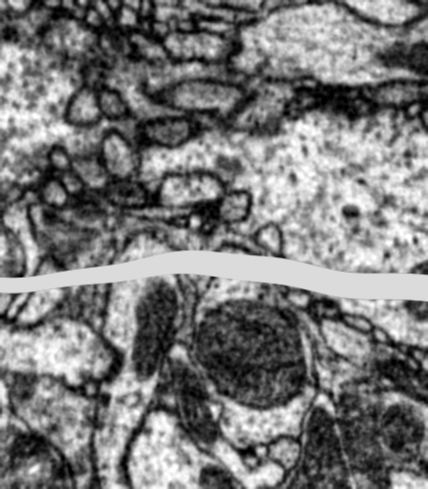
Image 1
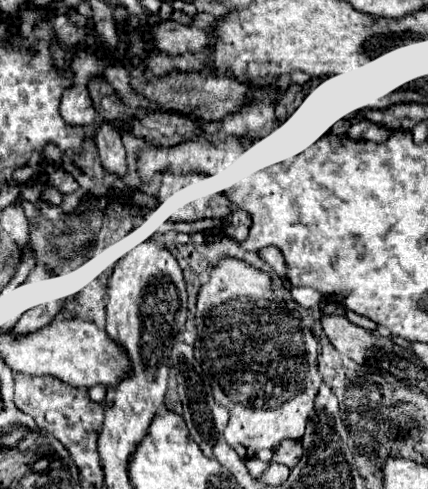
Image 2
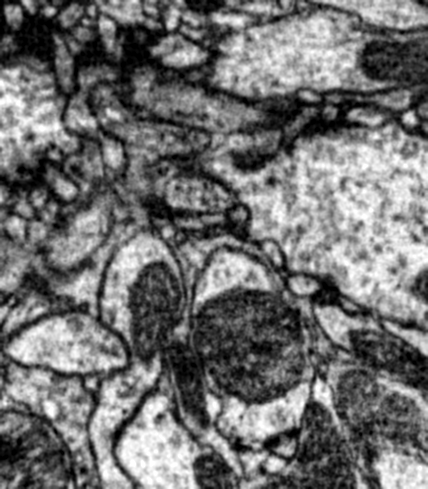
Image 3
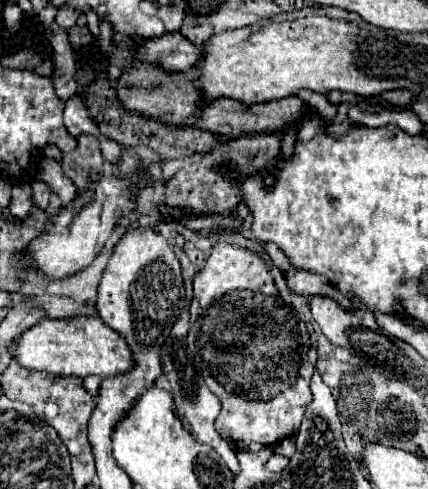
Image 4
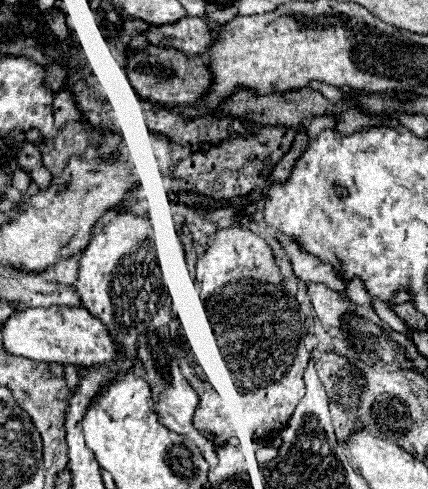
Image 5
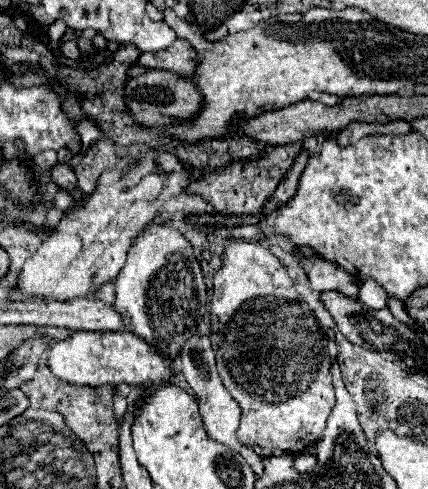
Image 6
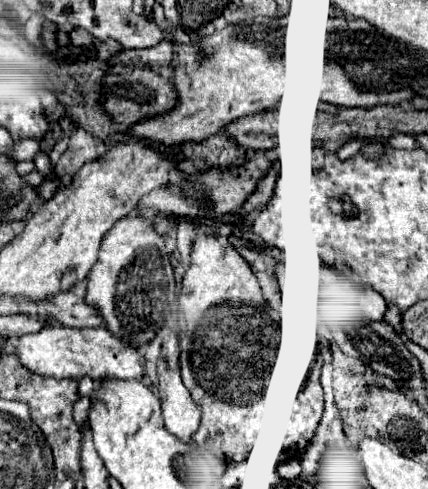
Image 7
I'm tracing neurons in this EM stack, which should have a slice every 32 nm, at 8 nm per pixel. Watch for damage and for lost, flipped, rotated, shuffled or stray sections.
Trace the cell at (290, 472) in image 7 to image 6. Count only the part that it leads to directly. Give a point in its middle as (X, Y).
(303, 464)

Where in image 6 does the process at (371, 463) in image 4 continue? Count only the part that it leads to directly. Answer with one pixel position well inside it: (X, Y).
(422, 474)

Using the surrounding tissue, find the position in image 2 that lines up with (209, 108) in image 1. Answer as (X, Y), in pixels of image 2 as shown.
(202, 106)

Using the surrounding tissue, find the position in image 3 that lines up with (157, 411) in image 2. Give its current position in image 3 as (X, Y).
(149, 396)

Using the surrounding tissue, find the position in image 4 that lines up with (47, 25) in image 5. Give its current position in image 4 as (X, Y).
(48, 40)

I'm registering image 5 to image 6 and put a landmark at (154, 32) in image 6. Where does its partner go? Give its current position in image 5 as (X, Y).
(160, 8)

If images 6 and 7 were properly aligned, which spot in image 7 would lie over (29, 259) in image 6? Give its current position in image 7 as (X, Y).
(8, 249)

